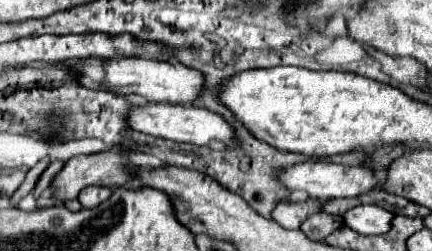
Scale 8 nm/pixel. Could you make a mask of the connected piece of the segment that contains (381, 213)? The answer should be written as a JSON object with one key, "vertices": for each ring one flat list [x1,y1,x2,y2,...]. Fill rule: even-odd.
{"vertices":[[372,204,356,206,344,214,344,218,350,220,350,228,358,234,386,234,392,216,392,212]]}

